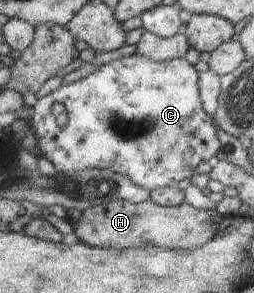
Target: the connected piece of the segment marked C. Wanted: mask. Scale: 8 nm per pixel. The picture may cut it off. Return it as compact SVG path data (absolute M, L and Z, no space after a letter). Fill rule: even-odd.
M140 54L126 56L102 65L80 81L64 85L33 106L33 115L27 126L38 140L38 148L59 172L77 172L87 169L109 169L128 176L134 184L151 192L163 187L178 187L186 178L194 176L194 170L216 157L220 146L218 125L206 112L199 88L200 72L186 60L180 58L167 62L154 62ZM54 104L62 104L69 117L65 126L58 126L52 112Z

